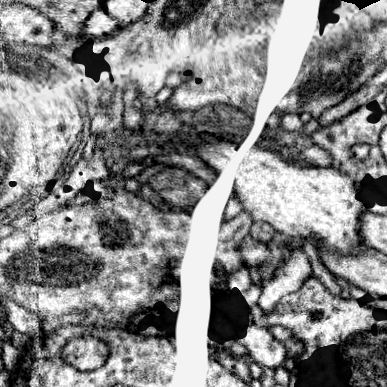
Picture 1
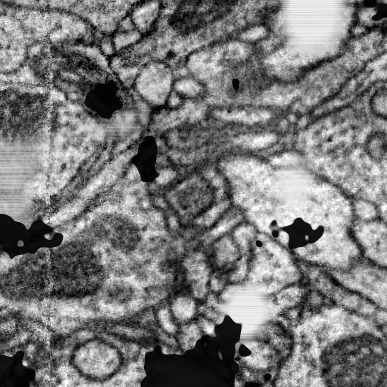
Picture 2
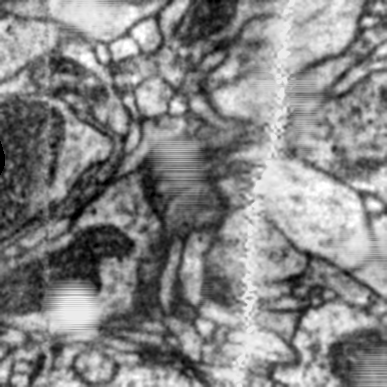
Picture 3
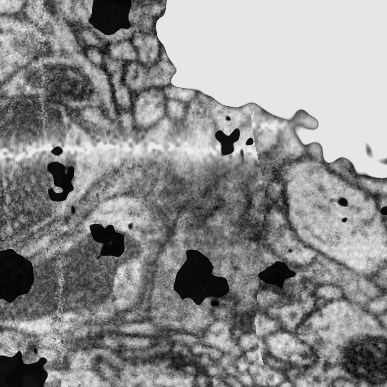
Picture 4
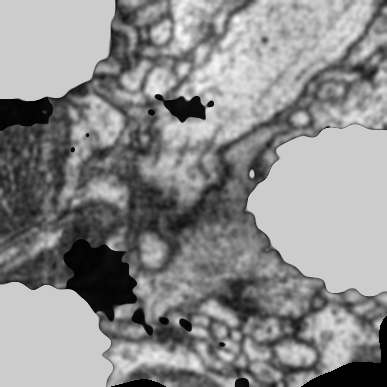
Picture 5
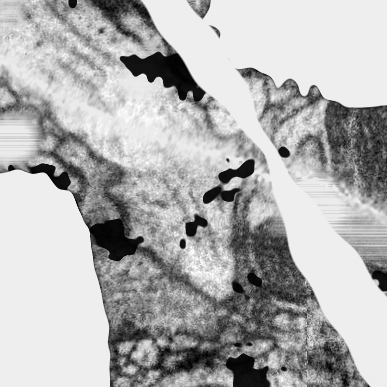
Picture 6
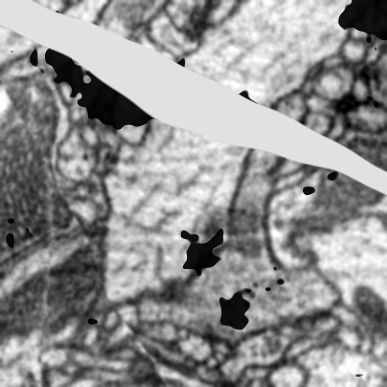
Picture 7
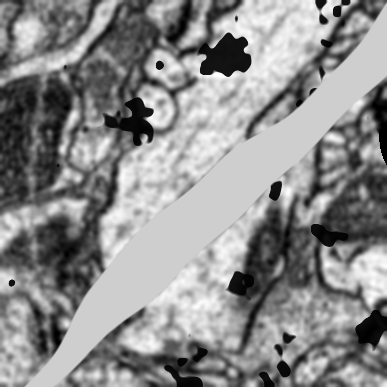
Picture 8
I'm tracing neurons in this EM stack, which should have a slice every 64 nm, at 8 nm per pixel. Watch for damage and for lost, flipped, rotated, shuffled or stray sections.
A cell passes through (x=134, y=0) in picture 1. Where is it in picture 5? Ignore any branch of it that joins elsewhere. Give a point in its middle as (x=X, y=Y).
(x=160, y=32)

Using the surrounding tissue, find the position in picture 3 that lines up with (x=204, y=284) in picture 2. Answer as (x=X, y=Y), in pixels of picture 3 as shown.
(x=203, y=295)

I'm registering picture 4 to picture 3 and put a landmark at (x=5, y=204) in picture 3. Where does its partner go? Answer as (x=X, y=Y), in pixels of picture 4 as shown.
(x=18, y=209)

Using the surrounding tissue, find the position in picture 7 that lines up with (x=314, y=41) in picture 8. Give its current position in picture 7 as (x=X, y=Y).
(x=331, y=39)

